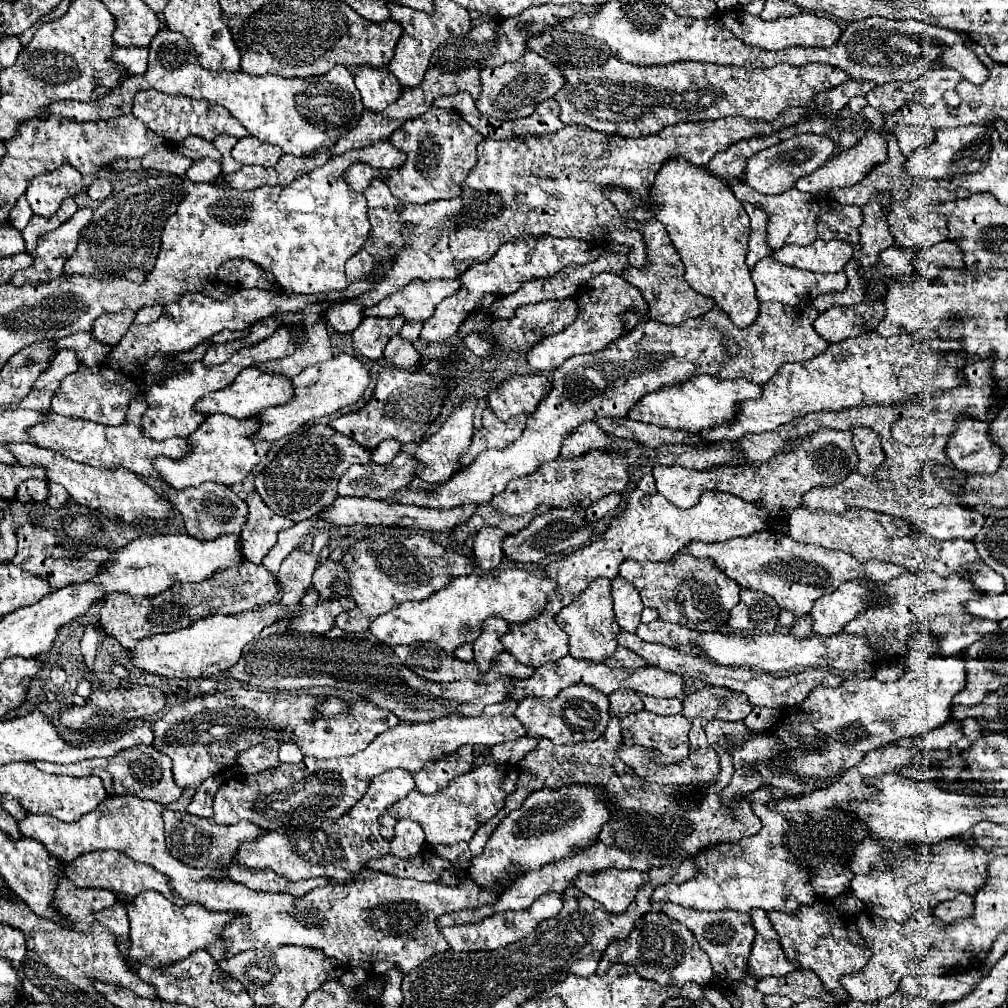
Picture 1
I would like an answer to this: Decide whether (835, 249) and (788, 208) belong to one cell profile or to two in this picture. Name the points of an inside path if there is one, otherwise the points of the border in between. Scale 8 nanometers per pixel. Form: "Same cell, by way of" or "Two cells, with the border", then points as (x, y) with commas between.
Two cells, with the border (773, 251), (790, 244), (807, 246), (817, 239)

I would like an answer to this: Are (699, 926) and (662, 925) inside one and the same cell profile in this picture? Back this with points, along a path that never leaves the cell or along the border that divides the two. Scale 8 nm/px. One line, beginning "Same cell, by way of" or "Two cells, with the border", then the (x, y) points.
Two cells, with the border (661, 911), (664, 911), (664, 914), (667, 914), (671, 919), (684, 924), (694, 934), (694, 938), (702, 947), (702, 950), (709, 956), (714, 974)

